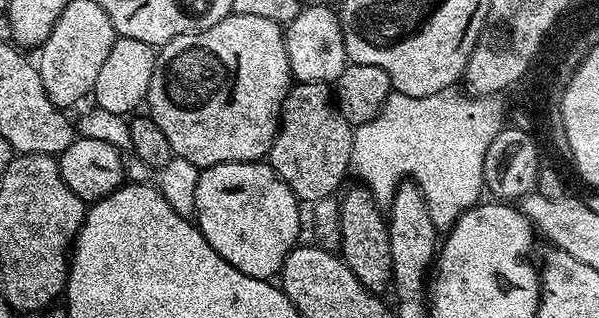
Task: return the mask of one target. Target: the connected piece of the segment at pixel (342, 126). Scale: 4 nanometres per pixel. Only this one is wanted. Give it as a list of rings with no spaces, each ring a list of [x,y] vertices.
[[[301,81],[288,90],[284,109],[280,113],[280,129],[268,152],[267,164],[301,202],[321,201],[333,196],[337,192],[335,189],[339,190],[345,184],[344,176],[349,176],[353,132],[354,126],[336,106],[333,90],[329,86]]]

